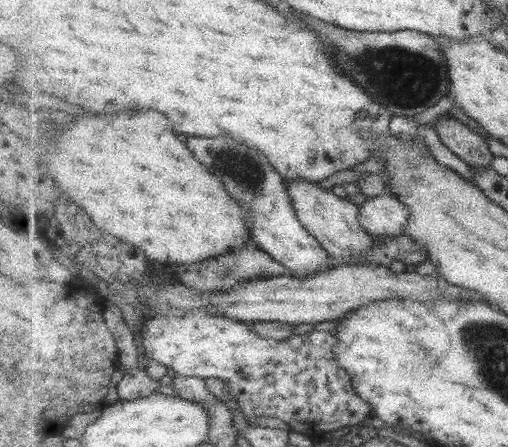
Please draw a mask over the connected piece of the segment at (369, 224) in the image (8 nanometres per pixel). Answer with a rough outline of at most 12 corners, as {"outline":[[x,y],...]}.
{"outline":[[391,193],[359,206],[372,236],[403,235],[409,206]]}

